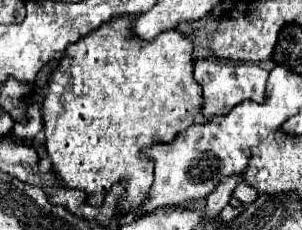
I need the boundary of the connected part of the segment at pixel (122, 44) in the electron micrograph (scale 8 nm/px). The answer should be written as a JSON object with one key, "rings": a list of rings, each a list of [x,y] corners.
{"rings":[[[119,16],[119,18],[113,18],[109,20],[107,24],[103,24],[101,28],[93,30],[91,34],[83,36],[81,40],[77,40],[75,44],[71,44],[67,50],[65,50],[65,56],[61,60],[61,64],[57,66],[57,70],[51,74],[49,78],[49,86],[47,86],[47,94],[45,94],[45,100],[41,104],[41,114],[43,114],[43,132],[45,132],[45,150],[51,158],[51,164],[53,164],[53,172],[55,176],[61,178],[63,186],[67,188],[79,188],[83,190],[85,194],[105,194],[111,190],[112,186],[117,182],[123,182],[125,184],[125,192],[123,196],[119,198],[119,212],[121,214],[127,214],[131,210],[137,210],[143,206],[143,202],[149,198],[149,190],[151,190],[151,184],[153,184],[153,178],[149,174],[149,158],[143,156],[143,150],[153,146],[153,144],[159,144],[159,142],[171,142],[175,140],[175,136],[183,130],[187,130],[191,124],[195,122],[201,122],[203,116],[201,116],[201,104],[203,104],[203,96],[201,96],[201,88],[199,84],[193,80],[193,60],[191,60],[191,52],[193,52],[193,44],[189,38],[185,38],[183,34],[179,34],[177,30],[167,30],[163,34],[159,34],[157,38],[153,40],[139,40],[131,34],[131,20],[133,16]]]}

